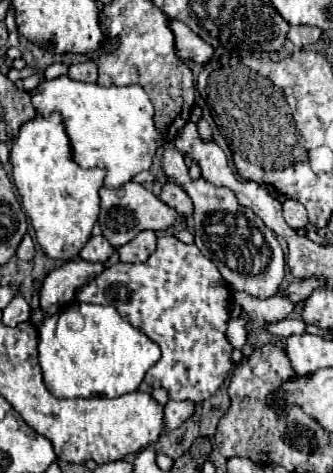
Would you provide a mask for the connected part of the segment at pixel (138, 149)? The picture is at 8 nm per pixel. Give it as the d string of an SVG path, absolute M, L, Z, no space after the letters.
M63 75L39 83L31 99L41 115L53 111L61 113L75 161L83 167L105 169L105 187L109 189L119 189L137 173L149 169L155 153L163 147L163 135L153 121L153 103L141 85L101 87L73 81Z

